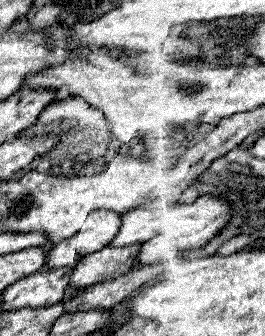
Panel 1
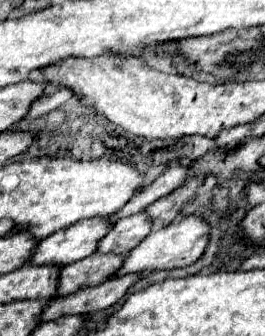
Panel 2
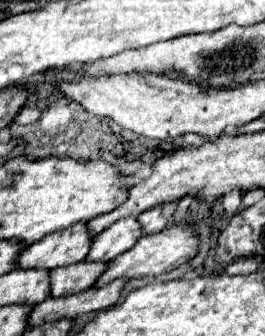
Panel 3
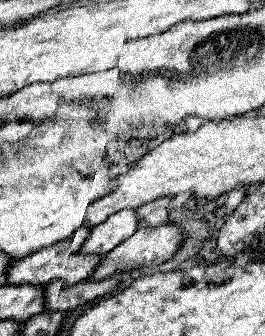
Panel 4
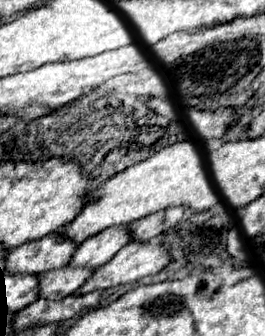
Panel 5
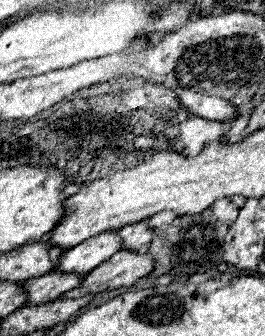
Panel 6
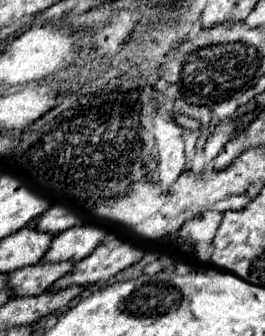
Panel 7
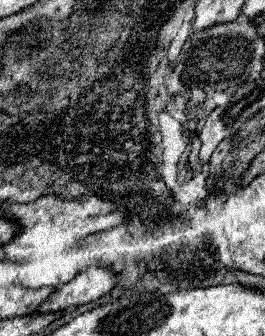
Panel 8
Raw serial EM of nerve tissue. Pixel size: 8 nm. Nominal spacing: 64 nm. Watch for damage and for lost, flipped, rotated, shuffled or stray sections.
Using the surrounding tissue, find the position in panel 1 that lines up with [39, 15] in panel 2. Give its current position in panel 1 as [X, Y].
[37, 29]

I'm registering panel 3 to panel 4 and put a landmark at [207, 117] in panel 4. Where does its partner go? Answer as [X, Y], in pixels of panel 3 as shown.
[200, 131]

